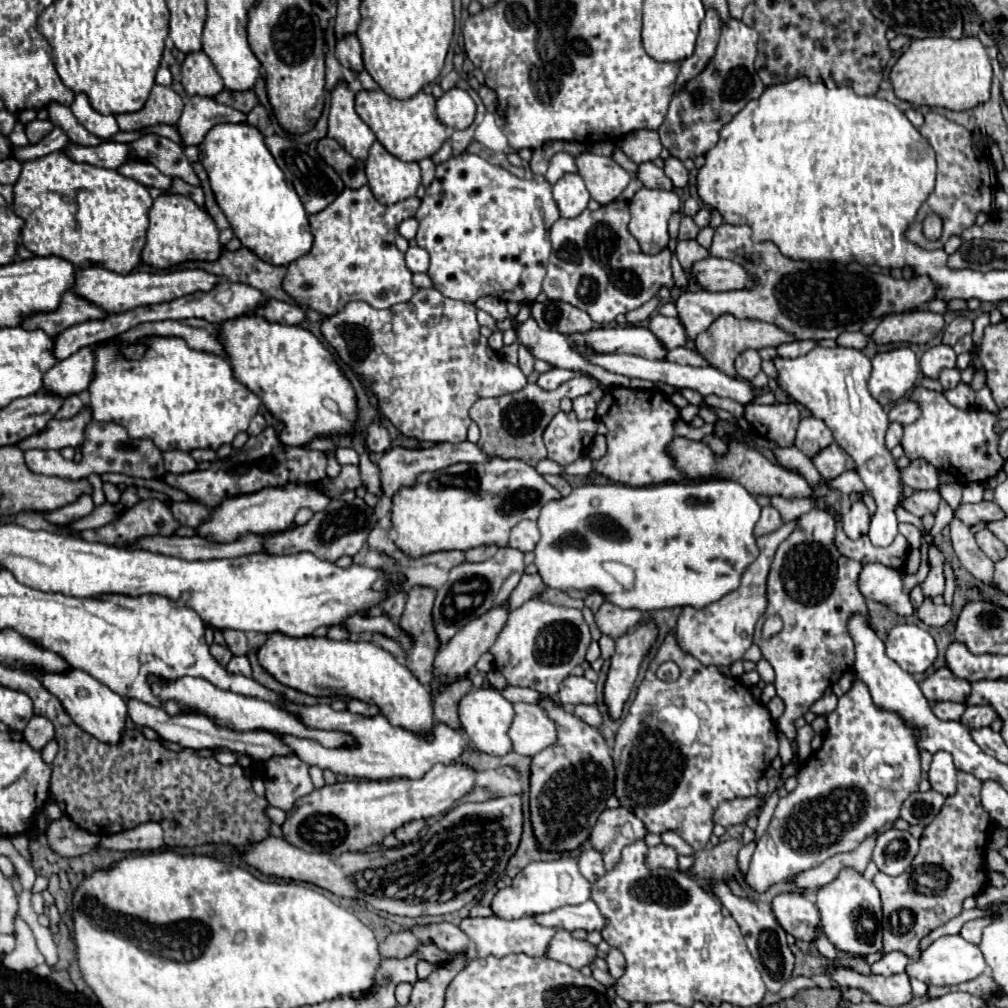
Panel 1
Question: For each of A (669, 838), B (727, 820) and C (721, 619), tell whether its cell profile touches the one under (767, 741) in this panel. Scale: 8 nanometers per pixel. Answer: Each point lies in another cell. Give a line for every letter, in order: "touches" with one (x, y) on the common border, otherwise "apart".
A: touches (679, 836)
B: touches (729, 799)
C: touches (692, 654)

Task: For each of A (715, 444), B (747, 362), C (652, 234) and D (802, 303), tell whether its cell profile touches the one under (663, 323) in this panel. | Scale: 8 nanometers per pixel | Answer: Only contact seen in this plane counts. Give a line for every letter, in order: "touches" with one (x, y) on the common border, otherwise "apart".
A: apart
B: apart
C: apart
D: touches (683, 326)

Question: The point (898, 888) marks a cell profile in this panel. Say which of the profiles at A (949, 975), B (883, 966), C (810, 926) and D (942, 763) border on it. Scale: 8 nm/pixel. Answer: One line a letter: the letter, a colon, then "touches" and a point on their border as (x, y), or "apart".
A: touches (919, 957)
B: touches (901, 952)
C: apart
D: touches (956, 786)

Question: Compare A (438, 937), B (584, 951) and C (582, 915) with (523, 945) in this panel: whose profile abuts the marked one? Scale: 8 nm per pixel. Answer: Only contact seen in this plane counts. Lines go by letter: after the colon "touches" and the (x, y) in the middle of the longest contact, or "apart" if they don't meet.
A: touches (465, 933)
B: touches (548, 942)
C: touches (541, 925)

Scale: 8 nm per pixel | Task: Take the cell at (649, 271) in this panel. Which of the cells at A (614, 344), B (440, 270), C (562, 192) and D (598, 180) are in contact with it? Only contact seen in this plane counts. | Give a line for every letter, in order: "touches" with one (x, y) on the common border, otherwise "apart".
A: touches (604, 326)
B: touches (549, 253)
C: touches (574, 216)
D: touches (611, 201)

